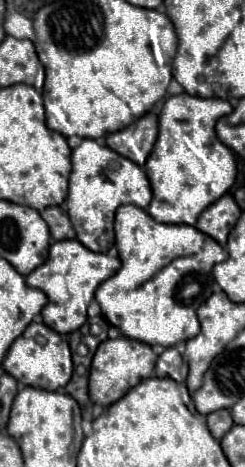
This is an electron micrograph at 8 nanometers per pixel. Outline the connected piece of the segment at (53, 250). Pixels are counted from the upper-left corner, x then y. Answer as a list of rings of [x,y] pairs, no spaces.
[[[76,239],[56,241],[50,245],[48,261],[30,273],[26,277],[26,283],[30,287],[44,291],[48,297],[48,303],[42,309],[44,323],[50,329],[66,335],[80,329],[86,323],[86,309],[88,303],[94,299],[94,291],[102,281],[112,277],[120,269],[120,265],[122,263],[118,257],[110,257],[106,253],[94,253]]]

